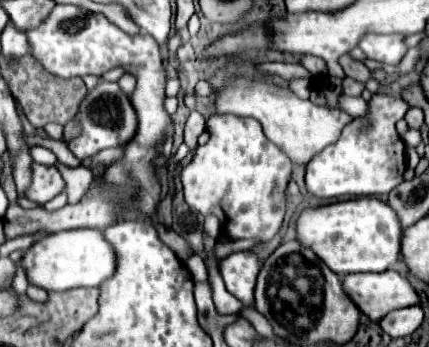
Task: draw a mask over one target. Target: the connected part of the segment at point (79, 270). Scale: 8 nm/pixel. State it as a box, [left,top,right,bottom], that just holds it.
[22,228,116,292]

